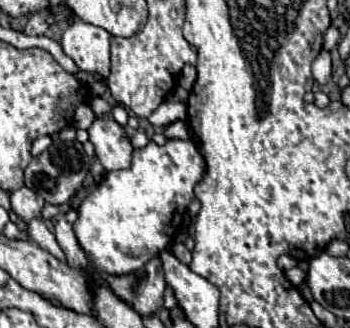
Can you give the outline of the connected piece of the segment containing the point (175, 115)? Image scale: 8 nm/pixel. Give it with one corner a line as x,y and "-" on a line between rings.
165,100
157,112
153,112
153,116
149,116
149,122
157,128
163,128
175,120
187,120
187,106
181,102
171,102

